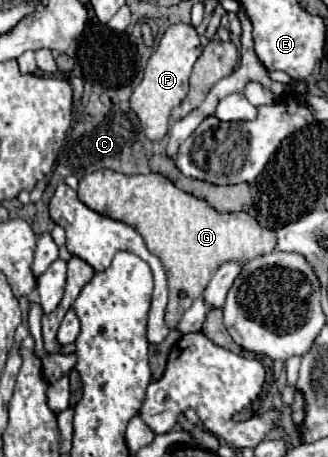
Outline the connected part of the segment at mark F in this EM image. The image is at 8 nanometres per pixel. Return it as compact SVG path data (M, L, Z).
M170 24L164 36L158 42L156 52L150 56L148 66L144 70L144 80L130 96L130 106L138 114L140 122L144 124L144 134L150 140L162 140L170 130L170 114L172 108L182 104L188 94L188 78L192 72L194 62L200 58L202 46L198 32L192 24Z

